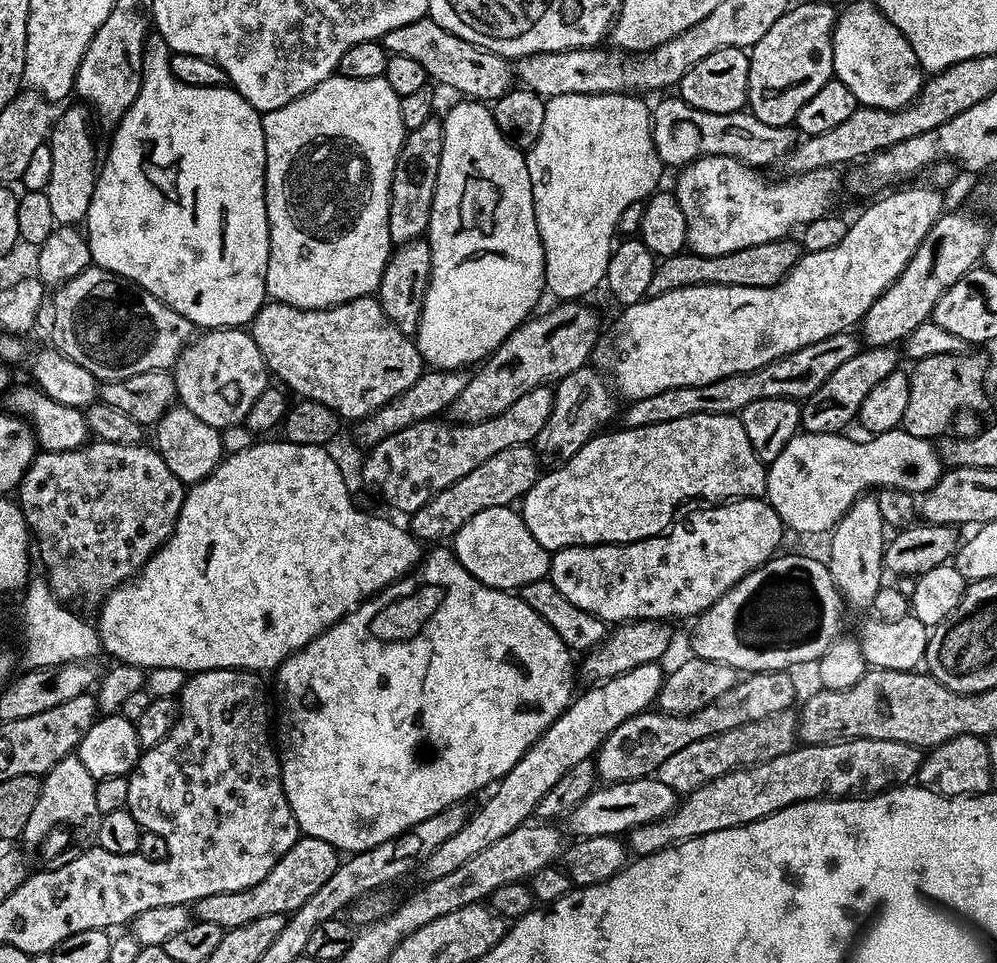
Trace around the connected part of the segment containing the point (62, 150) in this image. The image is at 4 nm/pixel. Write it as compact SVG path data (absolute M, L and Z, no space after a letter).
M76 102L73 108L55 117L50 133L54 170L50 170L50 182L46 189L50 198L50 211L57 225L79 225L87 221L90 198L94 194L98 175L98 156L96 160L96 140L92 137L93 117L83 103Z

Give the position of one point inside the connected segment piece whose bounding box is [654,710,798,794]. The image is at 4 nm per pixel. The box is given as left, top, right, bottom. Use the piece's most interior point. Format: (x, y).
(757, 741)

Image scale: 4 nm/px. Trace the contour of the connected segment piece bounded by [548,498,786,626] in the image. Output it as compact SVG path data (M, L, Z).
M741 498L701 508L704 508L701 512L692 512L689 516L681 515L669 527L667 532L661 532L660 535L651 536L645 540L636 540L633 544L579 544L573 548L560 548L558 551L551 553L548 576L553 586L558 590L558 594L562 594L562 598L574 602L574 606L578 606L578 610L586 610L590 614L602 618L612 626L623 624L629 620L662 620L672 622L675 616L695 618L701 612L706 611L711 604L718 602L718 598L722 598L722 594L729 592L742 577L750 574L755 568L760 568L767 560L771 560L773 556L777 555L781 551L780 543L783 542L784 535L786 535L786 529L784 523L780 520L780 515L773 510L772 505L764 498Z

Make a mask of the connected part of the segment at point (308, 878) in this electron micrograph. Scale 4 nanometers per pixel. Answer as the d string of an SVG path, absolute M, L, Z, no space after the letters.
M301 835L299 840L282 854L282 858L254 886L246 890L237 892L227 892L226 894L210 894L206 898L195 901L194 916L196 920L202 922L214 922L214 926L222 926L224 929L237 928L246 926L246 922L254 922L257 918L263 918L269 914L282 914L287 917L310 894L316 893L322 885L325 884L326 878L334 874L334 870L340 865L341 857L337 849L330 846L330 842L322 842L322 838Z

